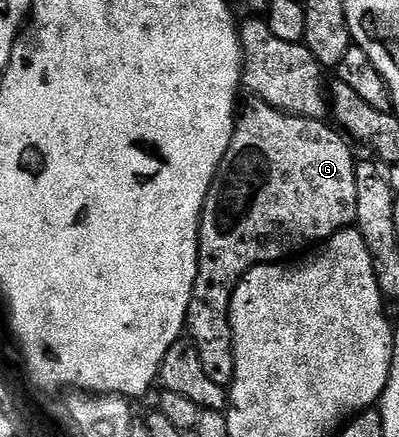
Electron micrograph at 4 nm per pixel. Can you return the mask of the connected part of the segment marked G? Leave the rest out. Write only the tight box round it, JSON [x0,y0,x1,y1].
[186,98,358,388]

